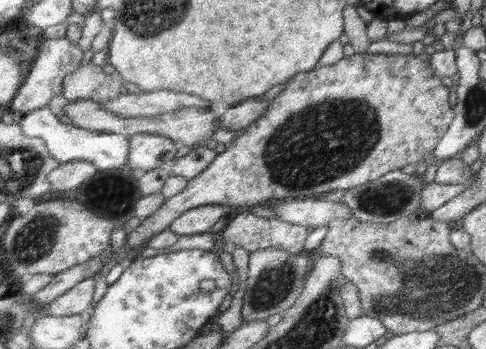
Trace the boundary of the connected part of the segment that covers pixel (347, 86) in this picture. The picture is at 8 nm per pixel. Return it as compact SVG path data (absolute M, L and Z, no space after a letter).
M355 53L353 56L342 58L338 62L323 67L312 69L311 71L300 72L286 83L286 87L274 99L270 100L271 106L266 109L266 113L259 120L254 121L250 127L244 129L244 133L235 137L234 141L227 144L226 149L217 154L212 164L188 181L187 187L182 193L175 194L164 201L164 204L154 212L153 215L145 218L134 231L126 235L126 242L129 248L136 253L140 249L140 243L154 235L158 235L171 226L171 222L182 215L184 211L190 211L202 205L211 204L228 204L228 206L244 206L244 204L260 204L266 200L282 200L294 198L316 197L316 194L328 192L332 196L332 190L346 190L359 184L371 182L371 180L379 179L381 176L387 175L390 171L402 169L412 162L421 162L422 158L432 152L438 144L438 140L450 130L453 123L452 106L450 106L450 92L446 86L442 86L442 78L440 75L434 76L434 71L430 70L429 63L422 62L422 58L416 58L416 55L401 56L392 54L370 54Z

